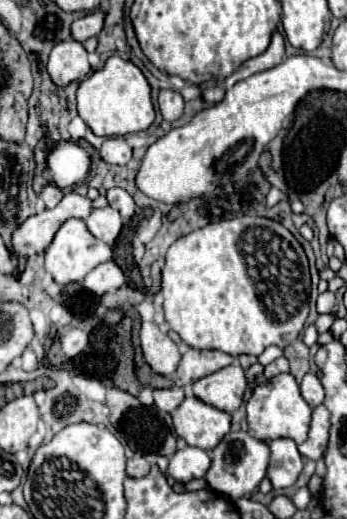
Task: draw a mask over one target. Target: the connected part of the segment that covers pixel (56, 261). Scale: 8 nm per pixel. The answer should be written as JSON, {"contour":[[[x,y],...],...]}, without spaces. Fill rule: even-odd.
{"contour":[[[70,218],[62,224],[62,228],[56,232],[52,244],[46,250],[46,270],[52,274],[52,278],[58,284],[70,284],[70,282],[80,282],[90,270],[94,270],[98,264],[108,262],[112,258],[112,250],[110,246],[106,246],[102,240],[94,238],[84,220],[78,218]]]}

